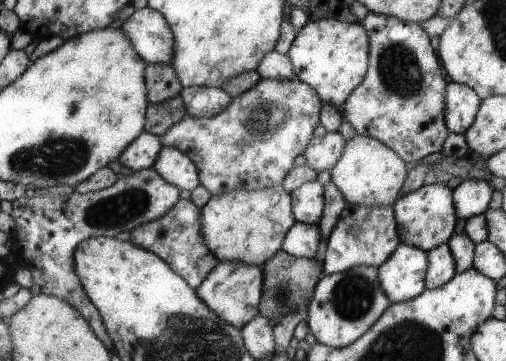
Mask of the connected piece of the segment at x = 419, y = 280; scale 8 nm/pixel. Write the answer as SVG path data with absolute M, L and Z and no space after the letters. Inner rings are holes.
M402 242L395 250L394 255L378 268L383 289L392 303L409 301L421 295L428 288L426 286L426 277L430 268L430 252Z

